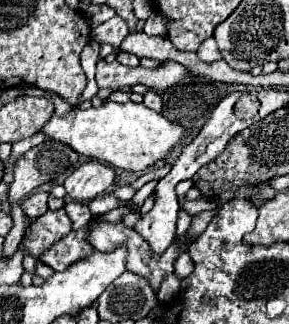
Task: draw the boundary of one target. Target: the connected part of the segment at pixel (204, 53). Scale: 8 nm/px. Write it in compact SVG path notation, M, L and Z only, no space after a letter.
M210 37L210 39L206 39L206 41L202 43L198 57L200 57L204 63L214 63L214 61L220 59L220 51L218 51L218 47L216 47L214 37Z

